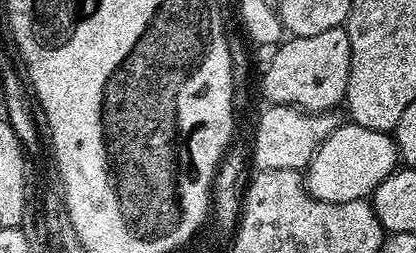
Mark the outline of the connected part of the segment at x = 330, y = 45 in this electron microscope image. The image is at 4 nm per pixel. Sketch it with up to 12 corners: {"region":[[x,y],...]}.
{"region":[[344,26],[275,47],[269,103],[332,112],[350,80]]}

